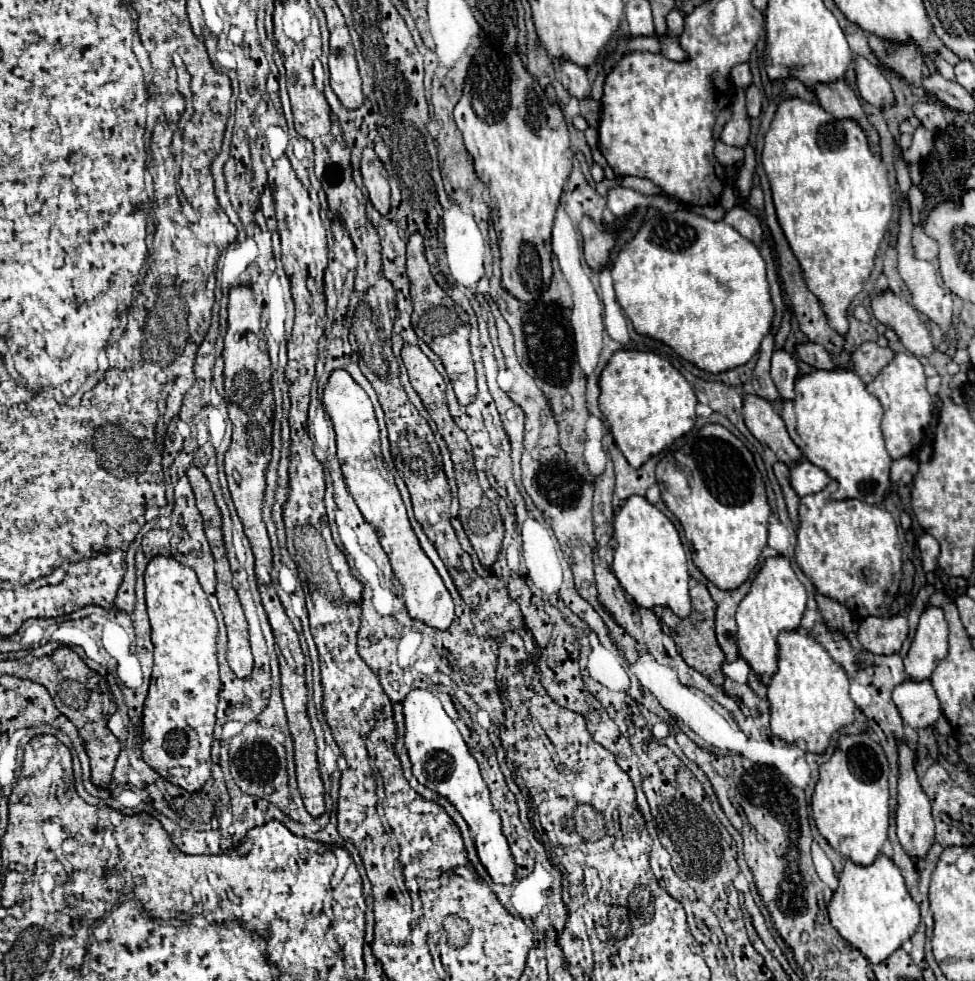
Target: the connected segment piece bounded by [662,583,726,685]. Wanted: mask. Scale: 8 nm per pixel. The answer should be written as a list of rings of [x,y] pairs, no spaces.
[[[696,583],[692,589],[690,589],[690,597],[692,597],[692,613],[682,619],[678,617],[672,609],[664,607],[664,615],[662,615],[662,621],[668,625],[670,633],[674,635],[674,641],[676,641],[676,647],[682,655],[682,659],[694,667],[696,671],[700,671],[704,677],[708,677],[714,685],[722,685],[724,683],[724,673],[722,673],[722,661],[726,659],[718,641],[716,641],[716,633],[714,633],[714,615],[716,615],[716,605],[706,589],[706,585],[702,583]]]

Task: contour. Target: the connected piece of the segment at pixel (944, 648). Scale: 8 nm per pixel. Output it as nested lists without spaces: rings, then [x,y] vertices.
[[[926,605],[920,615],[920,623],[904,657],[904,667],[914,681],[928,679],[936,665],[948,655],[948,623],[944,619],[942,607]]]

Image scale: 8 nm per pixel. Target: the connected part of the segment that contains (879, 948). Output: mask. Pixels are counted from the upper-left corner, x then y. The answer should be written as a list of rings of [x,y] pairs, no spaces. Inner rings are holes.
[[[880,853],[872,865],[856,865],[852,861],[844,863],[840,873],[840,885],[828,903],[830,923],[838,933],[864,953],[866,959],[878,963],[890,957],[894,949],[902,947],[906,939],[914,935],[920,923],[918,903],[910,897],[906,881],[896,867],[896,863]]]

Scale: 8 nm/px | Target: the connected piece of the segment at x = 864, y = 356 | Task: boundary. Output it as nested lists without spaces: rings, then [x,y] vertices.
[[[862,343],[854,353],[854,369],[862,377],[862,381],[870,383],[876,379],[876,375],[892,361],[894,351],[890,347],[878,347],[876,343]]]

